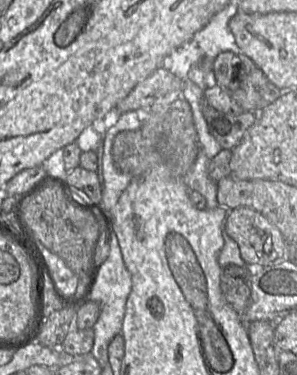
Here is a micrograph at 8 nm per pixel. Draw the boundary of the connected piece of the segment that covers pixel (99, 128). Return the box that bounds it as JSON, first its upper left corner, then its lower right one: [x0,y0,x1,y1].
[75,107,123,187]

